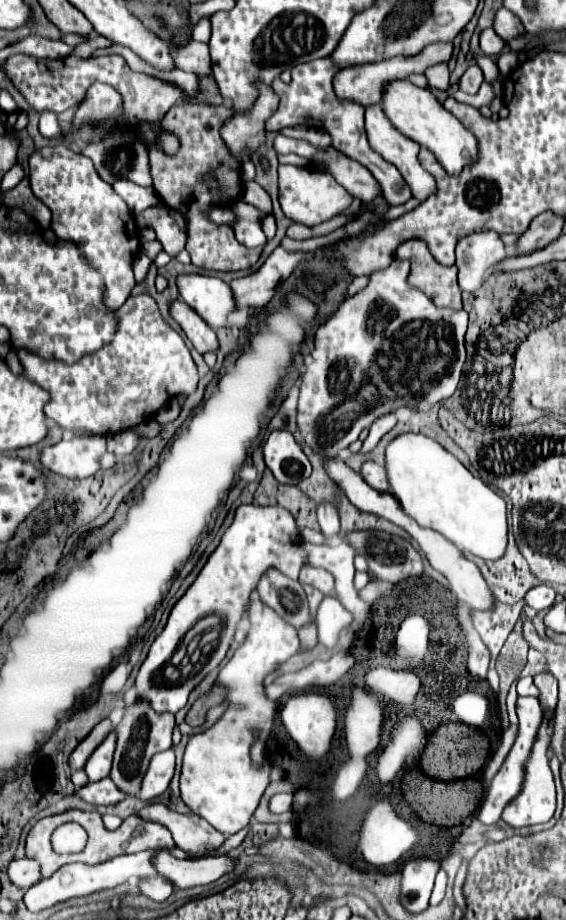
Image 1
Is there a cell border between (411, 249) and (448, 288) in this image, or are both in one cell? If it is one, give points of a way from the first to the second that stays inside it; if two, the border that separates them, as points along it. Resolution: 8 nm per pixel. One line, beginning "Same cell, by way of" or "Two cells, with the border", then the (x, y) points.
Same cell, by way of (426, 272)

